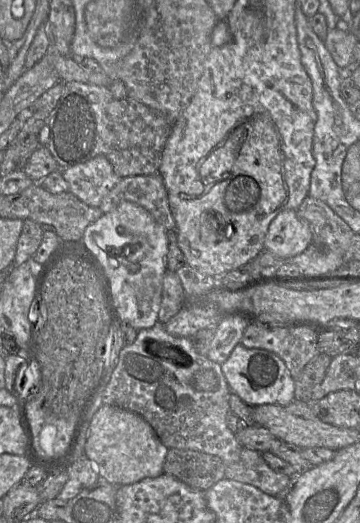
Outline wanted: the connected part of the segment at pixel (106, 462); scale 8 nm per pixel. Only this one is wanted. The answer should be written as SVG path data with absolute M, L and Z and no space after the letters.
M111 405L101 406L93 415L87 441L85 455L97 468L100 478L117 486L139 482L145 478L158 477L164 473L164 462L168 448L158 438L154 429L140 415Z

